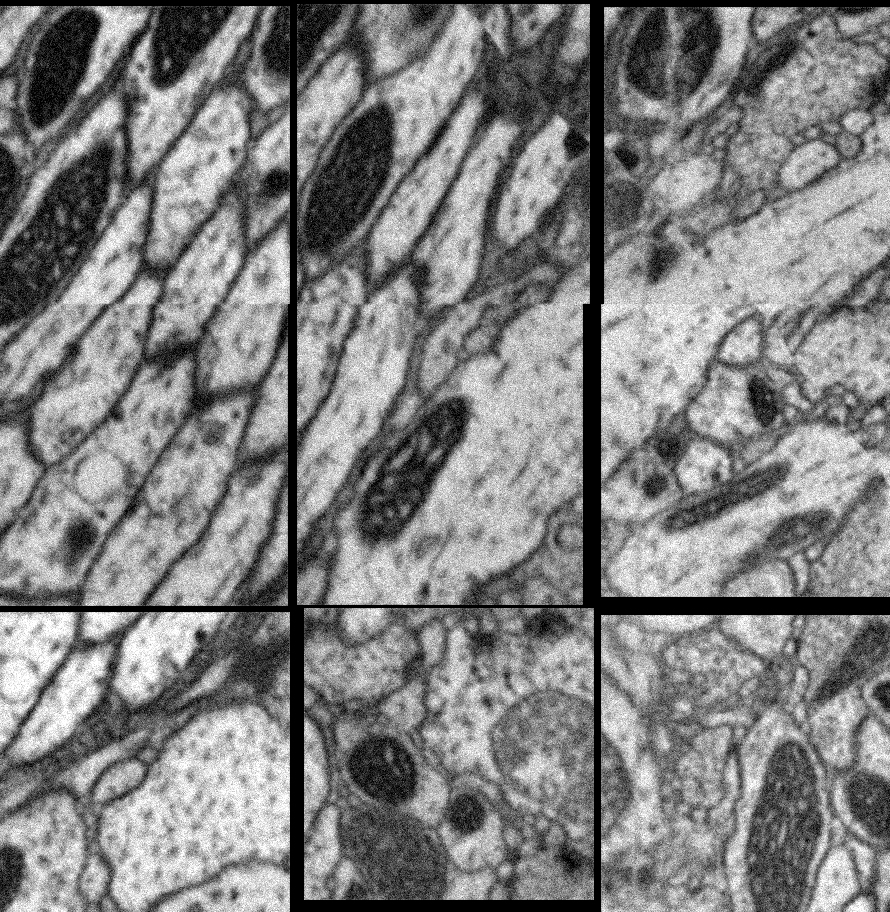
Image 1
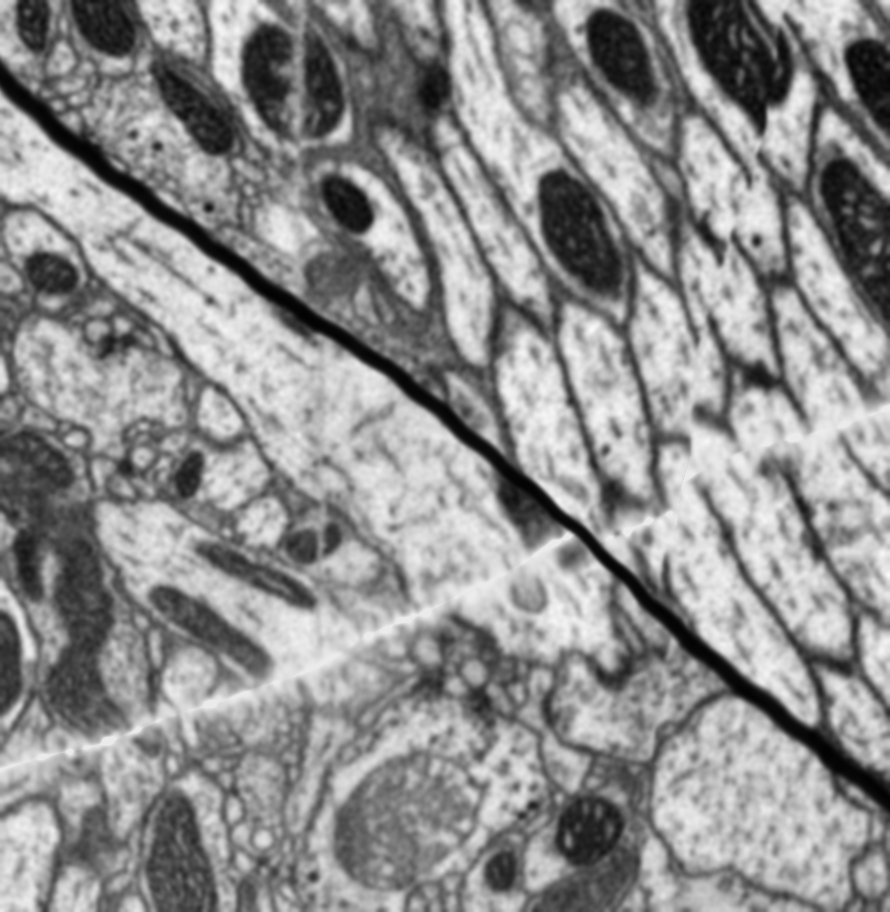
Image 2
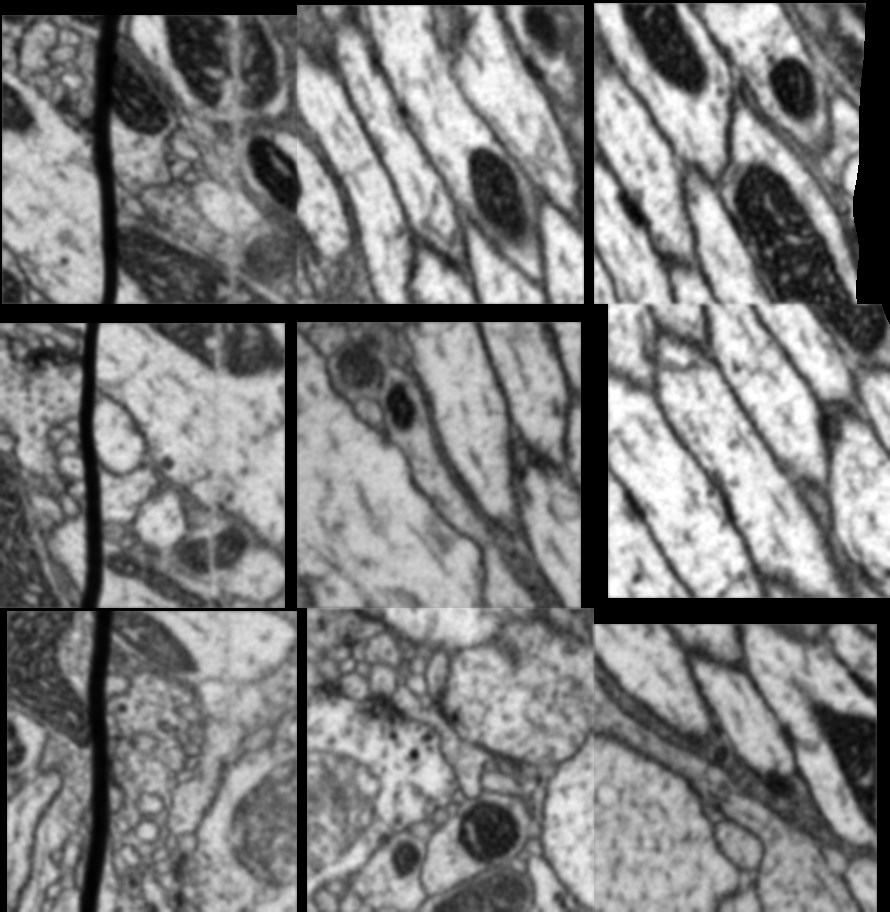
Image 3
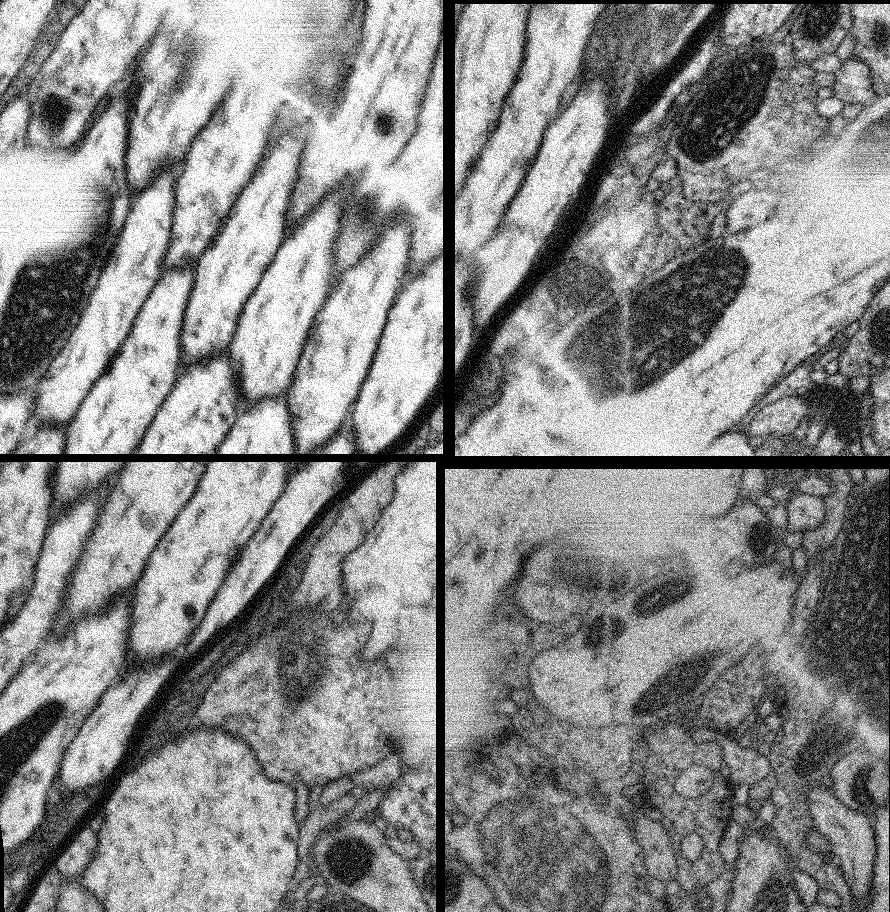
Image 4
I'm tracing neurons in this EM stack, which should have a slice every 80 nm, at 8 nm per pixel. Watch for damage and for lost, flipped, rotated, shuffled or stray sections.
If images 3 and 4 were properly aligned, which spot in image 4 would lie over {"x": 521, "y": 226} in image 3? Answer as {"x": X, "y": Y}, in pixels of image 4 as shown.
{"x": 335, "y": 264}

